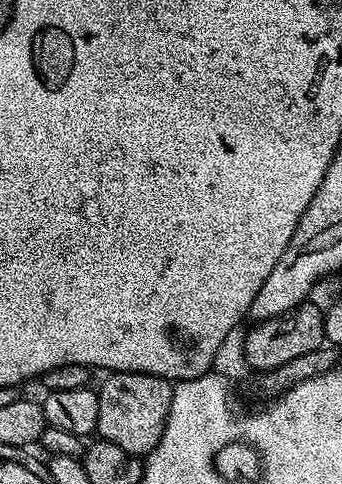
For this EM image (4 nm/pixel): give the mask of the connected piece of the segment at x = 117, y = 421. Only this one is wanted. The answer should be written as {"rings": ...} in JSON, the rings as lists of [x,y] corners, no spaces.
{"rings":[[[111,372],[106,375],[103,387],[98,387],[99,407],[97,408],[98,437],[105,442],[125,448],[133,456],[146,456],[161,440],[163,429],[171,407],[172,383],[152,374],[121,374]]]}

